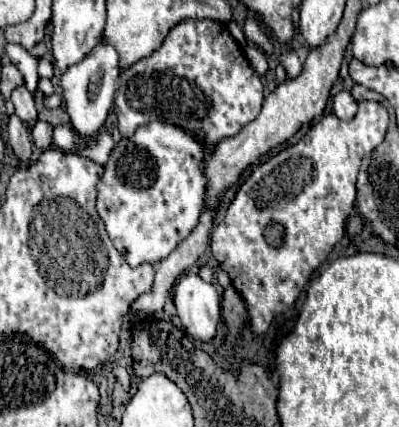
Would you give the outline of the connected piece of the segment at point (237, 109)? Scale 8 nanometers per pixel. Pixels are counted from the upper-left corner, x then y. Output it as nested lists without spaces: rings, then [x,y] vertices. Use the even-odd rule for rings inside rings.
[[[189,19],[173,27],[157,51],[123,69],[115,95],[115,113],[119,117],[121,135],[131,135],[135,127],[151,119],[159,119],[165,123],[175,123],[179,127],[187,127],[187,131],[203,135],[203,139],[211,139],[213,149],[221,139],[239,133],[243,125],[255,119],[261,111],[261,103],[263,81],[249,65],[241,47],[229,35],[227,27],[209,19]]]

